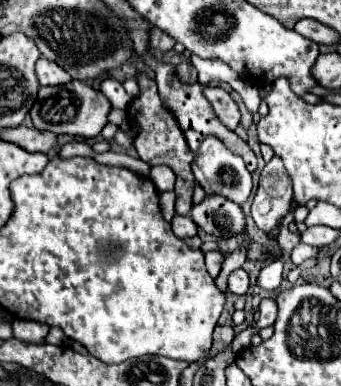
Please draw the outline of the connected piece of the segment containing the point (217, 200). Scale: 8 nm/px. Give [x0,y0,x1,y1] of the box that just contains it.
[192,196,246,238]

